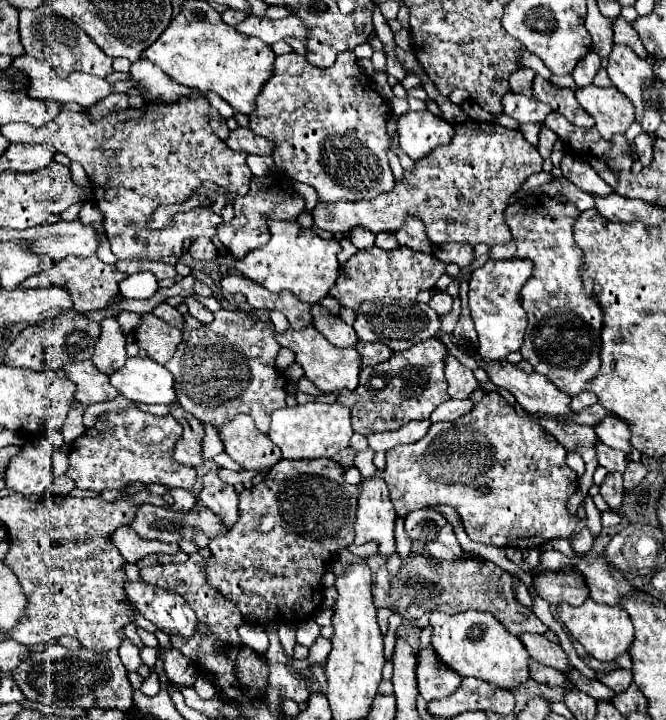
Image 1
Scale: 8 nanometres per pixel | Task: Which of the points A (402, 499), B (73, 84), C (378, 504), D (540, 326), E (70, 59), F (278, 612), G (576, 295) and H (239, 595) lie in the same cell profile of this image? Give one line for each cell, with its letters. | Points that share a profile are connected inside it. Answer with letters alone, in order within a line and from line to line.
A
B
C
D G
E
F H

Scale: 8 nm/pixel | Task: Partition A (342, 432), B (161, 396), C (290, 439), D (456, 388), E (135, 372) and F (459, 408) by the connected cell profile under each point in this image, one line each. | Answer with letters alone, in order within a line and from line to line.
A C
B E
D
F

